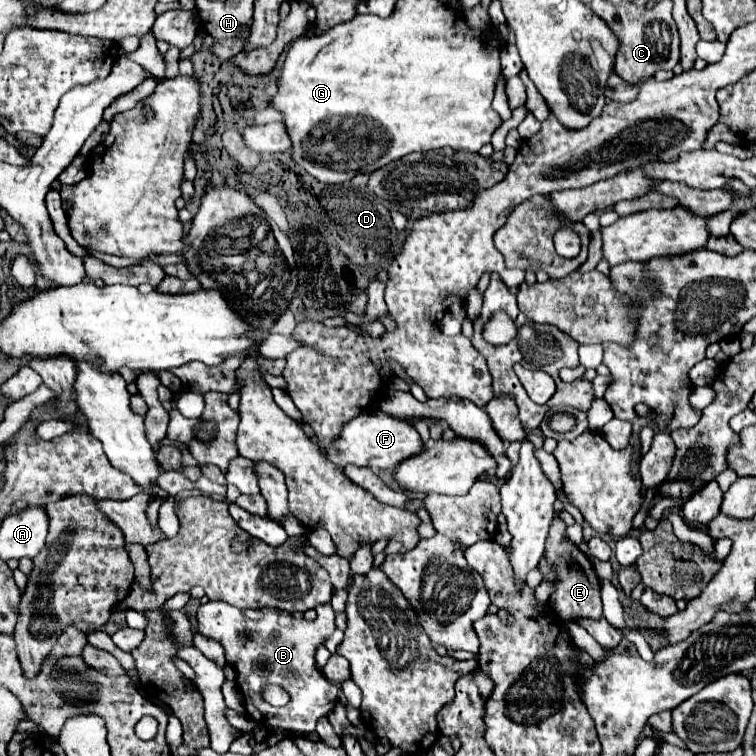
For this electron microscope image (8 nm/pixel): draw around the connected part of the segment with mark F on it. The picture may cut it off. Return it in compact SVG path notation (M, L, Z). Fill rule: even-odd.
M272 389L272 395L274 395L274 401L280 405L280 409L300 423L300 427L310 437L310 441L338 469L344 469L346 465L358 465L358 467L370 467L370 469L390 469L390 467L396 467L400 461L404 461L404 459L408 459L412 455L418 455L424 449L418 431L410 423L398 421L398 419L394 419L394 417L390 417L390 415L386 415L382 411L376 411L376 409L370 409L366 413L360 413L352 421L346 421L346 425L342 425L342 429L340 429L338 439L334 439L326 449L326 445L322 445L314 437L314 431L310 429L310 425L306 425L306 421L302 421L302 413L296 409L294 401L290 399L290 395L286 391L282 391L282 389Z

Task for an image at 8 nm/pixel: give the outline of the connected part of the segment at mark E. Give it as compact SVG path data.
M554 517L550 535L546 541L546 553L540 561L540 571L546 575L550 569L556 571L556 591L550 597L550 607L564 621L578 621L582 617L598 619L602 617L602 599L600 599L600 579L594 573L592 563L576 545L572 545L566 537L566 525L562 519Z

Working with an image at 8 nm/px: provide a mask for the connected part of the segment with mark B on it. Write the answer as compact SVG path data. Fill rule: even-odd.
M208 601L198 609L198 633L216 639L226 649L226 661L236 669L236 683L244 693L246 713L252 721L270 729L286 731L316 731L316 721L326 717L336 701L338 689L330 685L316 667L314 653L322 645L324 637L334 633L332 605L318 607L318 619L294 619L288 615L290 625L282 625L282 610L272 608L246 609L241 611L222 601ZM266 683L282 685L290 693L290 703L284 707L270 707L264 703L260 689Z

